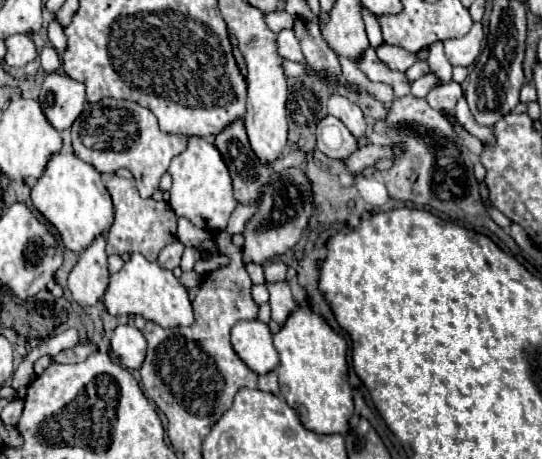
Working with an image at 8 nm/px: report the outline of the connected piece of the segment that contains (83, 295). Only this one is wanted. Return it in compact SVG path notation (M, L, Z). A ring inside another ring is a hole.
M99 236L95 242L81 254L79 262L69 274L69 290L75 302L83 308L95 306L109 286L107 272L107 254L105 238Z

